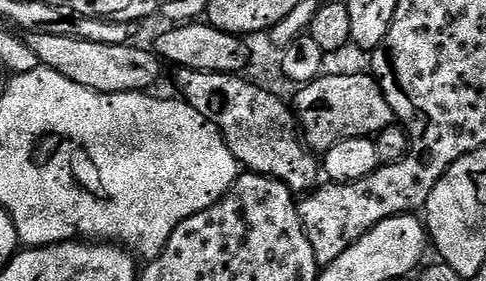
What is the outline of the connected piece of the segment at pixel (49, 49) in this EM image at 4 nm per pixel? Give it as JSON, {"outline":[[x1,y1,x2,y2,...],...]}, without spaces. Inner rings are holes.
{"outline":[[28,34,30,48,34,48,34,56,38,56,41,67,53,70,70,80,74,84,82,84,82,88,90,88,99,94,131,94,133,92,148,92,152,85,160,78,162,62,151,49,143,50,137,44,94,44,90,40,71,38,70,36,54,36,53,34]]}

